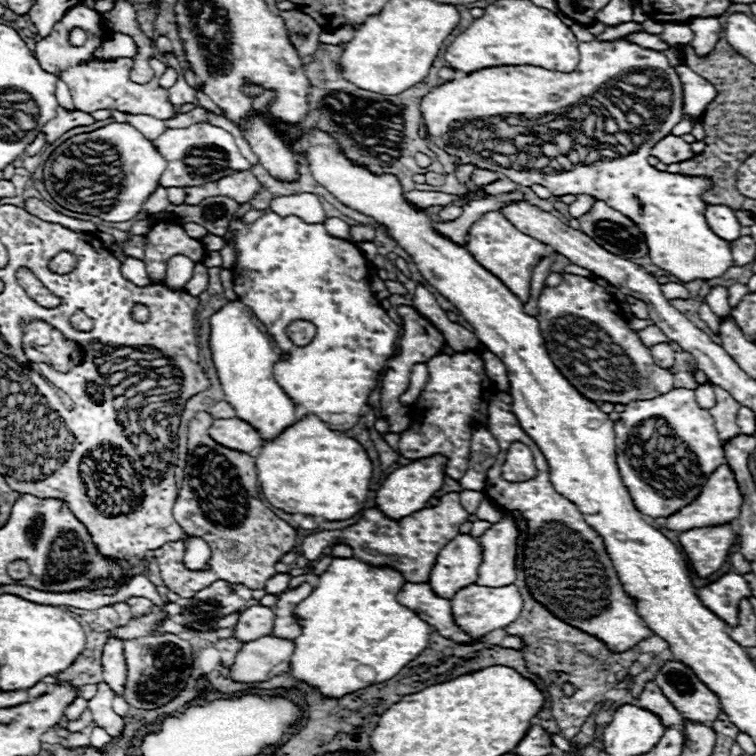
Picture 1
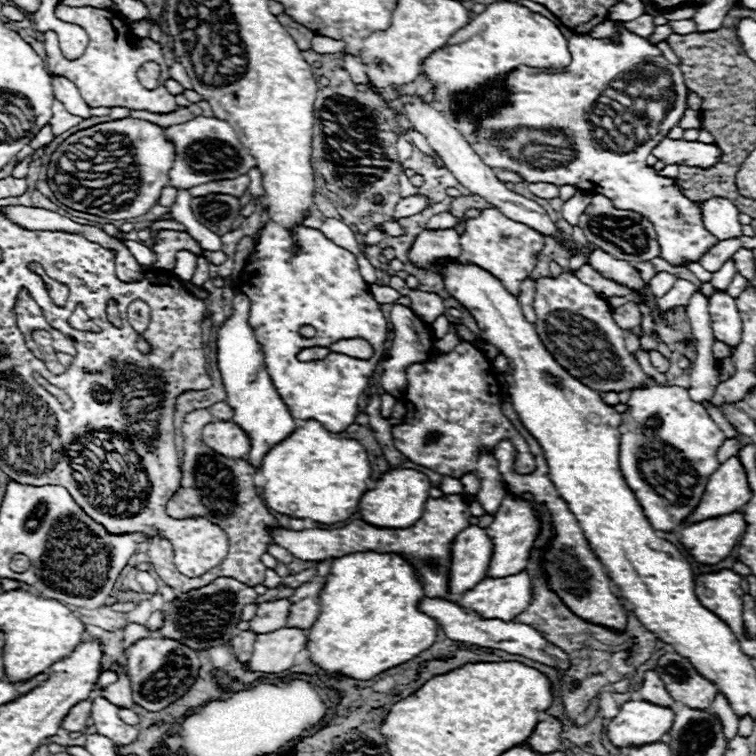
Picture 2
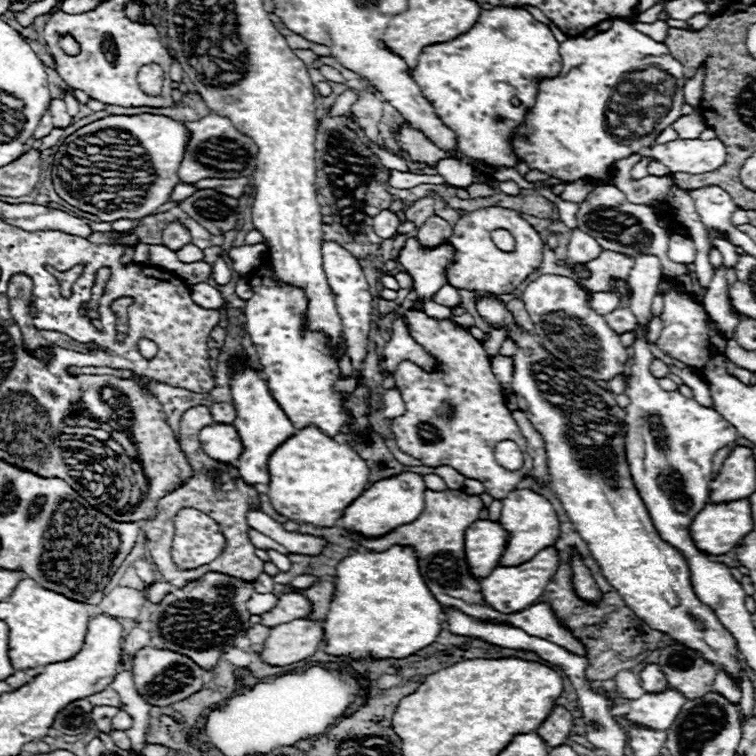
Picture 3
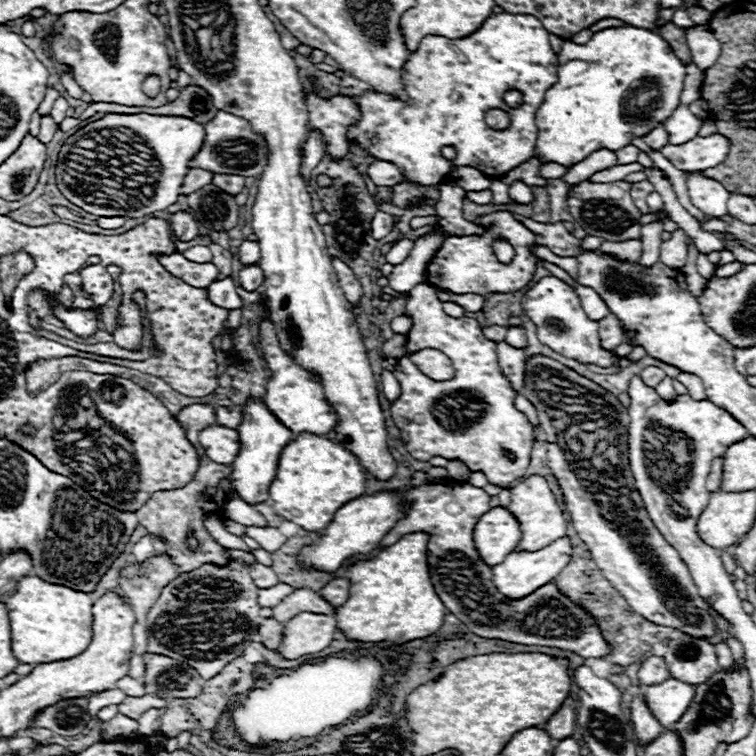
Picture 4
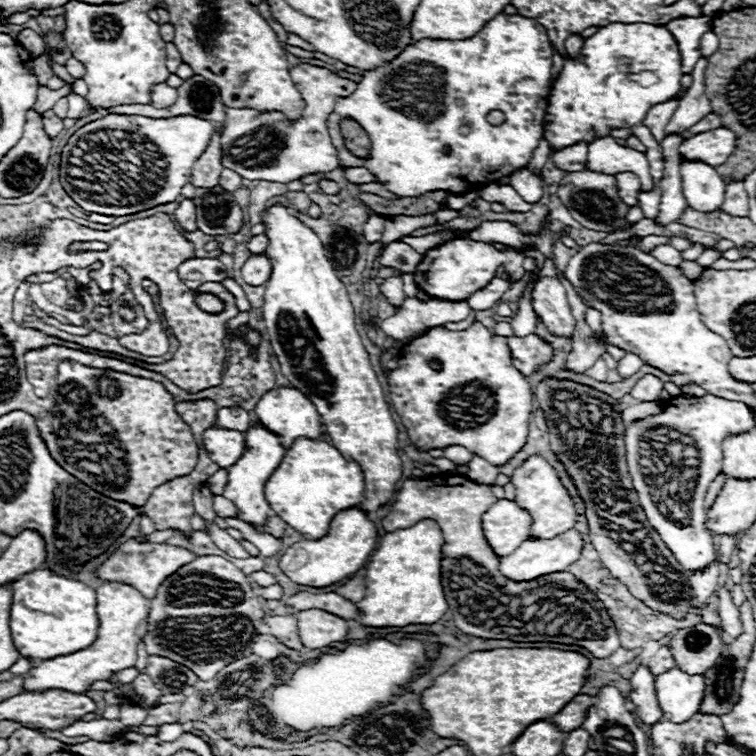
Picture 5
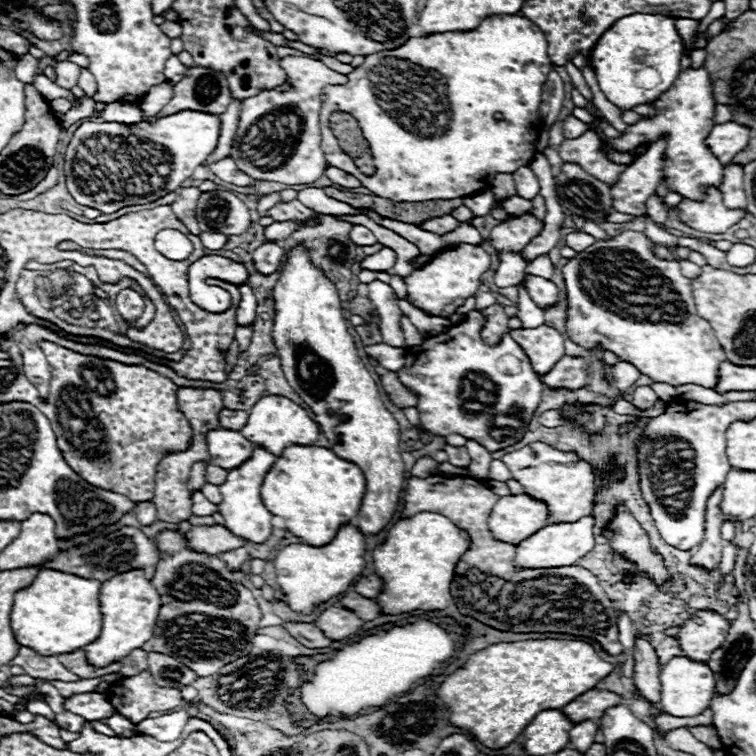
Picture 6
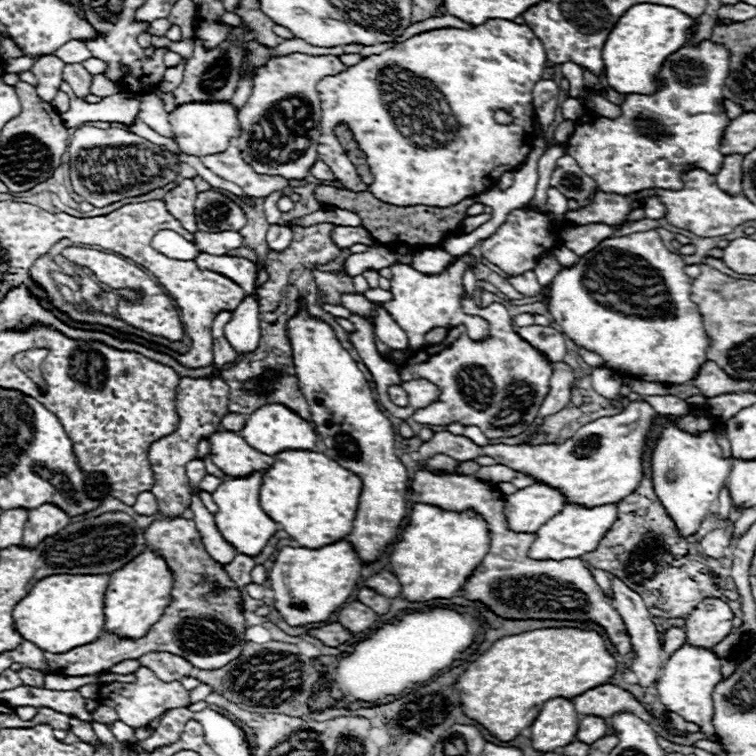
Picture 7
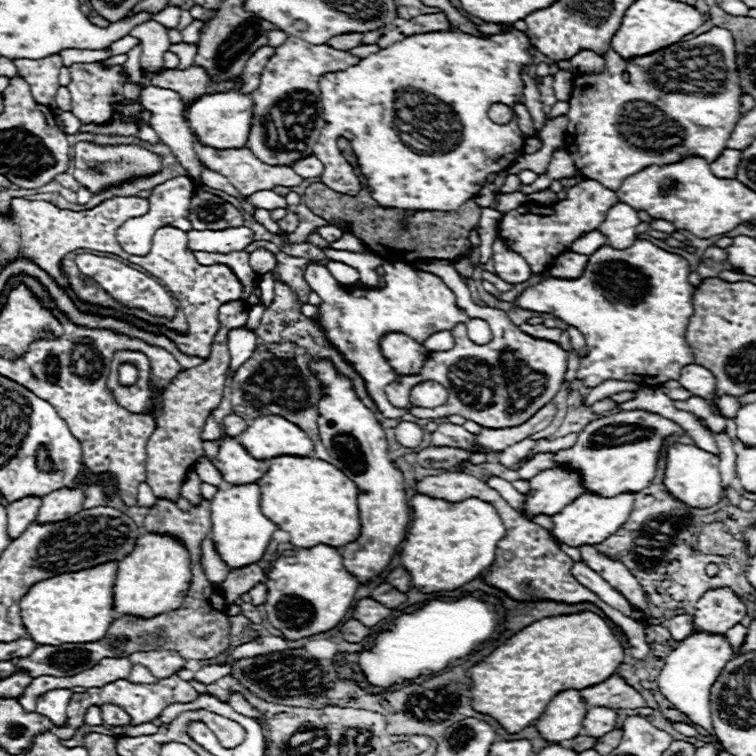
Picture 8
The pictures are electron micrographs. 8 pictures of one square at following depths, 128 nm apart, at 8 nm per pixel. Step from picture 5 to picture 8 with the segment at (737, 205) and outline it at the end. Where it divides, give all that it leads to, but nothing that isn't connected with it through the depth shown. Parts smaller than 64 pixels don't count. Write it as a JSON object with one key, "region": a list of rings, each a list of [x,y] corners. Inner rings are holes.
{"region":[[[726,148],[726,150],[720,154],[720,158],[710,164],[710,168],[712,168],[712,172],[714,172],[718,178],[736,178],[736,170],[738,170],[740,158],[742,158],[742,152],[740,152],[740,150],[730,150],[730,148]]]}

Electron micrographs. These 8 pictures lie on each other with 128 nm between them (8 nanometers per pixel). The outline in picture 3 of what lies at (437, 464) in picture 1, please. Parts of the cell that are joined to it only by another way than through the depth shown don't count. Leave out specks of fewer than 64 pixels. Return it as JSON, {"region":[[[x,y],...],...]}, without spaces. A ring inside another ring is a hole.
{"region":[[[402,472],[390,478],[378,480],[368,490],[364,490],[364,494],[360,494],[360,498],[352,502],[352,506],[348,506],[342,518],[342,526],[348,532],[358,532],[368,538],[378,538],[378,534],[388,534],[388,530],[394,530],[402,524],[410,524],[422,514],[424,492],[426,492],[424,478],[414,472]]]}

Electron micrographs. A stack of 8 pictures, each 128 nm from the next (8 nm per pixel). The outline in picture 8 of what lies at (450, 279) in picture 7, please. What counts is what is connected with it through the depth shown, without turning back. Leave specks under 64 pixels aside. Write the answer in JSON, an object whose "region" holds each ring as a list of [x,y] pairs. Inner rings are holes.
{"region":[[[385,262],[382,265],[385,274],[383,276],[386,286],[384,288],[338,288],[338,282],[332,278],[332,274],[318,266],[310,264],[306,268],[306,282],[312,286],[316,294],[322,296],[320,318],[316,318],[322,328],[326,330],[326,336],[330,342],[344,354],[344,358],[360,372],[360,376],[366,382],[368,394],[376,402],[378,410],[386,418],[400,418],[408,410],[396,408],[388,402],[384,388],[386,384],[394,382],[396,373],[387,363],[381,347],[378,346],[380,338],[390,332],[398,330],[408,336],[412,336],[416,342],[424,342],[430,334],[440,330],[452,330],[456,324],[468,326],[468,336],[476,344],[488,344],[492,340],[492,332],[488,324],[482,319],[468,318],[458,306],[454,292],[448,290],[448,286],[434,274],[414,270],[410,264],[404,262]],[[434,381],[420,383],[412,389],[410,402],[425,408],[442,405],[446,402],[446,388]]]}

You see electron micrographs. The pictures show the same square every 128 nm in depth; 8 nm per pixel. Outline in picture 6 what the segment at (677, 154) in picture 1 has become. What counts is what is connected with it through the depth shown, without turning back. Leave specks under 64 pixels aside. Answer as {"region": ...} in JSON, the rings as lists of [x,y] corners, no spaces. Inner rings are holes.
{"region":[[[726,122],[726,124],[716,124],[708,138],[706,146],[710,152],[720,158],[722,164],[728,164],[744,146],[748,146],[750,140],[750,130],[746,126],[740,126],[736,122]]]}

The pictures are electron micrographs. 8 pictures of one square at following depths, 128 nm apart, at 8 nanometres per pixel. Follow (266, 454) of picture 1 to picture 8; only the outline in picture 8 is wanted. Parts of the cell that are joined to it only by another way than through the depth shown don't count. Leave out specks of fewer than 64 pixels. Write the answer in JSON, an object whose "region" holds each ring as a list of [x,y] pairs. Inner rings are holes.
{"region":[[[278,456],[270,460],[268,472],[258,482],[262,492],[262,512],[276,522],[278,528],[290,532],[290,542],[294,546],[312,548],[316,544],[326,544],[340,548],[358,538],[358,486],[326,460],[308,456]]]}

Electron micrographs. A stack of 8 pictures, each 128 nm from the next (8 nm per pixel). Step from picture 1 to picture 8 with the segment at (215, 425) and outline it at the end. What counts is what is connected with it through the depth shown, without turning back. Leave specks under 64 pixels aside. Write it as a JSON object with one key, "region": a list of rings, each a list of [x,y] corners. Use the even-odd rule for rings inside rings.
{"region":[[[220,438],[220,450],[214,466],[220,470],[222,478],[228,484],[258,482],[270,468],[270,460],[252,458],[236,438]]]}

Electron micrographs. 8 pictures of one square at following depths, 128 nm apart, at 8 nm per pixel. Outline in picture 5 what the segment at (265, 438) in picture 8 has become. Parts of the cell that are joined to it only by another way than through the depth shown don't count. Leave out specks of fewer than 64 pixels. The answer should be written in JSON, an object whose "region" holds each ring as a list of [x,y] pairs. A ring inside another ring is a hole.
{"region":[[[276,386],[274,390],[266,392],[262,400],[254,408],[256,420],[260,420],[268,430],[280,434],[284,438],[284,446],[288,448],[288,442],[294,442],[296,438],[318,438],[322,434],[322,418],[316,410],[316,406],[304,396],[300,390],[290,388],[290,386]]]}

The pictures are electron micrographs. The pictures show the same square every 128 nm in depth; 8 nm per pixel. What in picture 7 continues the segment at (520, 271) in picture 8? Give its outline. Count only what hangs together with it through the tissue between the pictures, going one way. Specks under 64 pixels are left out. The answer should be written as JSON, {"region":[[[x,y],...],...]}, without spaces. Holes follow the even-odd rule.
{"region":[[[528,270],[528,272],[522,274],[522,276],[508,278],[508,282],[510,282],[520,294],[524,294],[524,296],[536,296],[536,294],[540,294],[540,292],[544,290],[544,286],[538,284],[536,274],[534,274],[532,270]]]}

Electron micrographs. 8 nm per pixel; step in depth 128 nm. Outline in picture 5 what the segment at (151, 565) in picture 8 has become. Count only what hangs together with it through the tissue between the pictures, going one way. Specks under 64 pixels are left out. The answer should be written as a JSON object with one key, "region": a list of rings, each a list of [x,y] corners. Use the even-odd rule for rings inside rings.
{"region":[[[106,582],[96,590],[96,614],[100,620],[96,642],[76,654],[44,660],[40,666],[32,668],[24,676],[22,692],[66,690],[74,694],[86,694],[92,682],[110,680],[116,672],[134,666],[136,646],[148,628],[148,600],[128,584]]]}

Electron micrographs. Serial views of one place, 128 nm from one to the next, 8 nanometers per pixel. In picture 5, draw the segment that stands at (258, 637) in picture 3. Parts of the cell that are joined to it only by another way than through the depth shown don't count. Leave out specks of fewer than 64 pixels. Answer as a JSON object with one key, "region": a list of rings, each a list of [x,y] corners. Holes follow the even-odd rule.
{"region":[[[270,616],[266,618],[266,624],[270,628],[270,634],[276,636],[284,646],[294,648],[294,650],[304,648],[298,640],[298,626],[296,626],[294,616]]]}

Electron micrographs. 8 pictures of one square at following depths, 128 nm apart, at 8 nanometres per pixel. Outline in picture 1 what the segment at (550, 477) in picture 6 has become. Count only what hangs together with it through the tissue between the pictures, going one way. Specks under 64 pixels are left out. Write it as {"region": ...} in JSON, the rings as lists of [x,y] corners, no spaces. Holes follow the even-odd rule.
{"region":[[[504,512],[502,520],[486,530],[478,540],[482,546],[482,564],[478,568],[478,586],[500,588],[514,584],[516,580],[516,538],[518,528],[510,512]]]}

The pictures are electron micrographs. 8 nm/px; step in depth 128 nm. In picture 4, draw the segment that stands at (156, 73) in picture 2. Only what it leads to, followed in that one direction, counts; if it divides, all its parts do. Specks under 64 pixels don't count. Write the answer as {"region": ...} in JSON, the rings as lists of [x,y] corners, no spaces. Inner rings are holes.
{"region":[[[148,76],[146,80],[144,80],[144,84],[142,84],[142,90],[144,90],[144,94],[148,94],[150,98],[154,98],[158,92],[160,92],[160,78],[158,76]]]}

